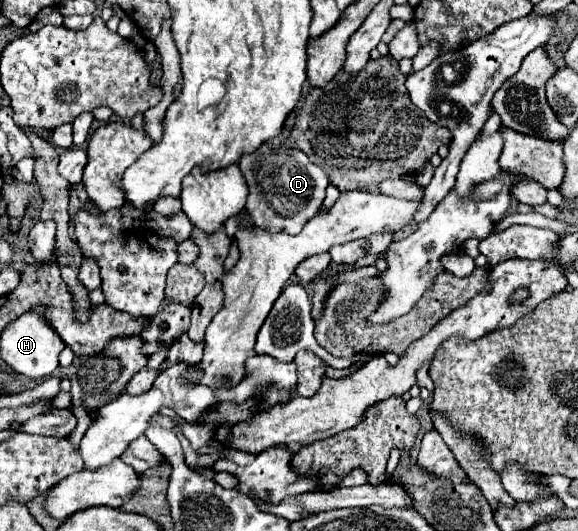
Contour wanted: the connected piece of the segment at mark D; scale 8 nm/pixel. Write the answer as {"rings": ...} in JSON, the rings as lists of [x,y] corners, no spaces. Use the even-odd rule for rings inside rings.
{"rings":[[[269,140],[251,154],[243,154],[239,168],[247,180],[247,212],[259,228],[269,232],[301,232],[305,220],[315,216],[325,198],[329,176],[305,156],[305,152],[287,148],[279,140]]]}

